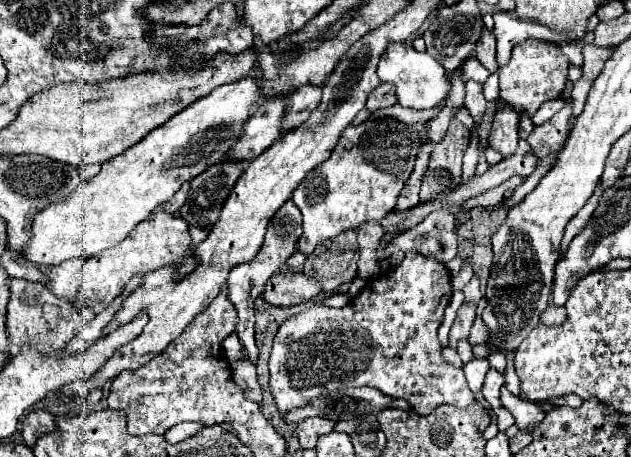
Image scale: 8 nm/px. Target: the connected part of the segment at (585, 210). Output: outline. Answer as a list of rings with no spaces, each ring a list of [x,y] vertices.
[[[598,185],[598,187],[596,187],[596,191],[594,191],[594,195],[590,197],[586,205],[566,225],[564,236],[561,241],[560,259],[565,255],[572,239],[584,228],[584,226],[586,226],[592,213],[598,206],[600,195],[602,195],[602,193],[604,193],[604,187],[602,187],[602,185]]]

